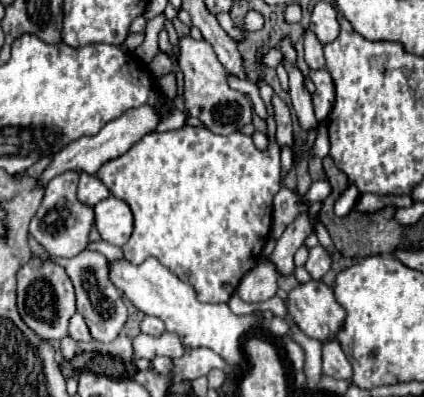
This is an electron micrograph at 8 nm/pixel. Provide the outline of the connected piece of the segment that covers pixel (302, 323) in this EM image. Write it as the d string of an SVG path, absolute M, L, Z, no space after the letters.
M313 279L299 283L289 291L287 309L301 331L317 341L335 337L345 319L345 311L335 299L331 287Z

